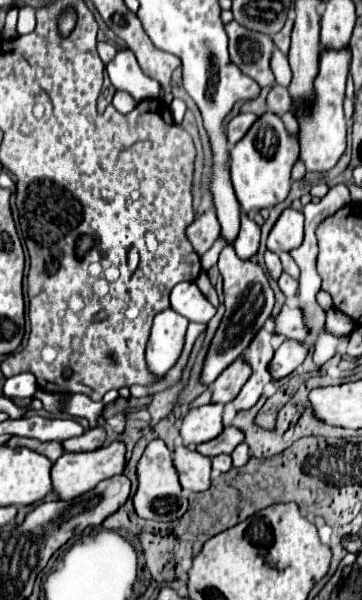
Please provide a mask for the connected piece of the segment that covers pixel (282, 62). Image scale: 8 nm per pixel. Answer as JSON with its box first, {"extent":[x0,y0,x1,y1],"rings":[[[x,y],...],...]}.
{"extent":[270,48,292,86],"rings":[[[274,48],[274,52],[272,52],[270,66],[272,66],[272,72],[274,72],[274,76],[276,76],[276,84],[288,86],[290,80],[292,80],[292,68],[290,68],[290,64],[288,64],[288,58],[286,58],[278,48]]]}

